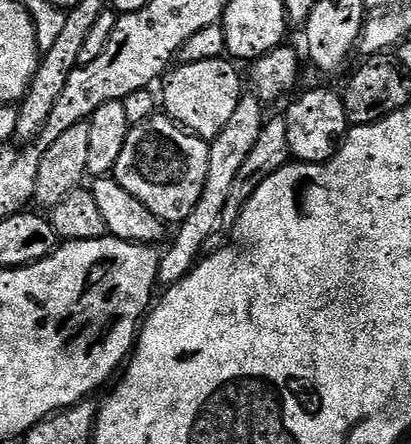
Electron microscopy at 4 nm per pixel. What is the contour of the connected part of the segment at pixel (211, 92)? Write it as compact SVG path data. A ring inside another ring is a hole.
M225 57L203 59L203 63L178 64L164 78L166 81L161 93L159 89L159 101L163 106L164 116L195 136L213 142L219 131L227 127L231 115L235 115L235 107L239 107L243 96L241 77L236 68L238 66Z

